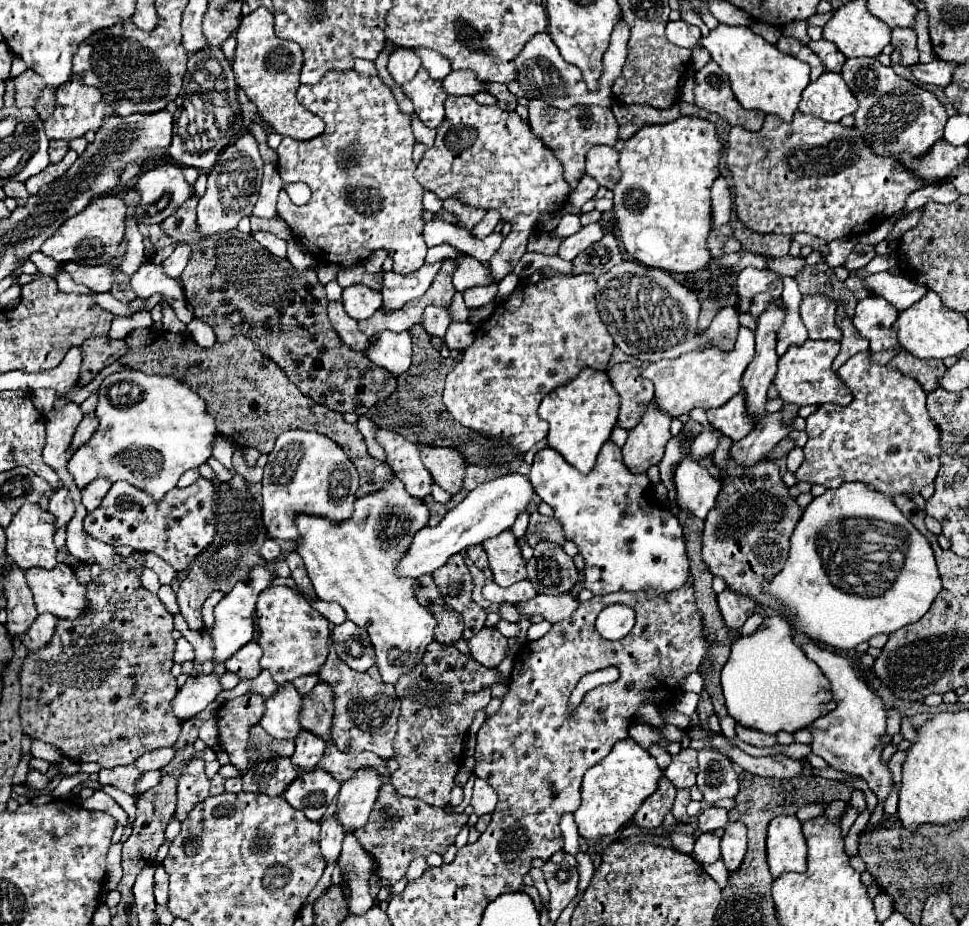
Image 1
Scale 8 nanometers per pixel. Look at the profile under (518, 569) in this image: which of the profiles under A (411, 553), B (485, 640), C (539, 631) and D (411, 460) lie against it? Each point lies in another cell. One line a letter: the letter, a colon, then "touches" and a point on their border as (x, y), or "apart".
A: touches (495, 535)
B: apart
C: apart
D: apart

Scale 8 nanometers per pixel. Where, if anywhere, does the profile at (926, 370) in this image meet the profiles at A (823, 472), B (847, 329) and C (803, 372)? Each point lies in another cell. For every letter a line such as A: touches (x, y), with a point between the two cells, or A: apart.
A: touches (908, 376)
B: apart
C: apart

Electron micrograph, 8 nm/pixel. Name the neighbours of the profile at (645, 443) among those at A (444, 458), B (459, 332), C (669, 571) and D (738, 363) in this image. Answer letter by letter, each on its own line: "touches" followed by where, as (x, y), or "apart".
A: apart
B: apart
C: touches (626, 464)
D: touches (661, 409)

